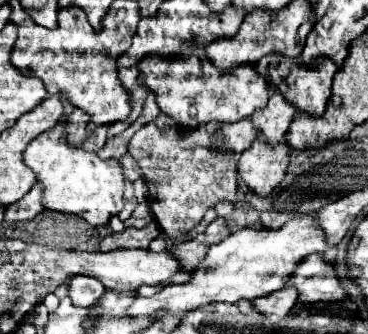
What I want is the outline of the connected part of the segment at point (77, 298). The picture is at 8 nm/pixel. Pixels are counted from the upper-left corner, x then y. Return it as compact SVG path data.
M77 275L69 281L69 297L75 305L89 307L97 303L97 299L105 293L105 287L99 279L87 277L87 275Z

